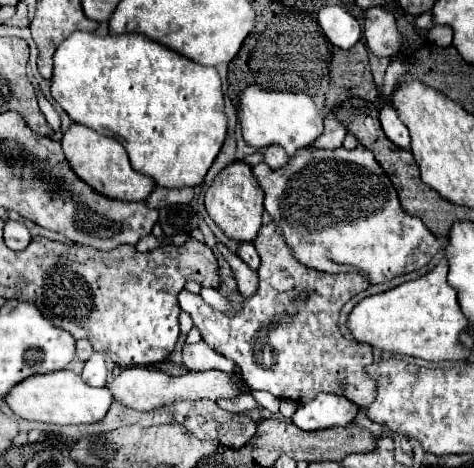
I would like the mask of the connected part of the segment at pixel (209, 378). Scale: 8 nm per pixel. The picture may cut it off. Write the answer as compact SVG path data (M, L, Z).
M146 367L122 369L122 373L114 377L114 381L108 387L114 393L116 401L122 401L124 405L138 409L138 411L154 411L154 409L166 407L168 403L184 401L184 399L212 399L212 401L218 401L222 397L230 399L230 397L236 397L244 389L244 385L240 383L236 375L228 375L222 371L186 373L180 377L172 377L172 375L166 375L164 371L146 369Z

